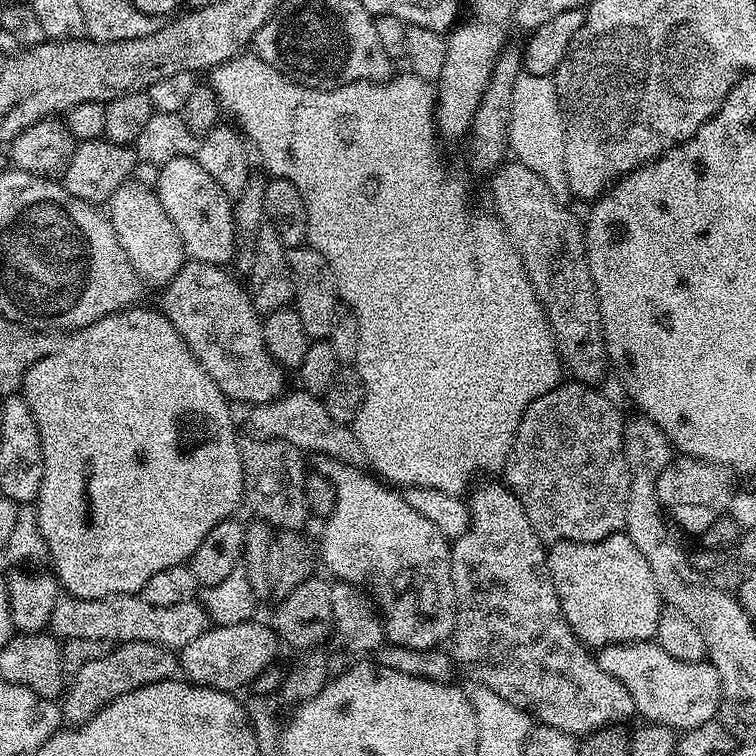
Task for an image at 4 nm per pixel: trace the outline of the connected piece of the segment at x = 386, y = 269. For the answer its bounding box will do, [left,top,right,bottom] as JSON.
[210,54,562,494]

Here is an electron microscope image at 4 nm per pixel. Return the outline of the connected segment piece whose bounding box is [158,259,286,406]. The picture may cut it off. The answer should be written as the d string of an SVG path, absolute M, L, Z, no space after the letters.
M189 259L180 267L174 279L163 285L161 292L164 293L160 296L160 304L158 303L159 311L172 323L174 330L178 330L202 370L206 370L206 374L214 378L218 390L222 390L229 401L241 400L242 403L248 404L247 406L255 406L270 403L285 394L286 372L266 350L266 342L262 336L261 313L253 306L247 287L227 267Z

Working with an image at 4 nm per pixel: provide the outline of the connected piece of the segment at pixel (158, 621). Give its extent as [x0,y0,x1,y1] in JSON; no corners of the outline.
[48,594,209,650]

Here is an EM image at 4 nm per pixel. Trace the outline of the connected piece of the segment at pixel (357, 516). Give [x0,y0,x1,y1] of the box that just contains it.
[310,455,456,648]

